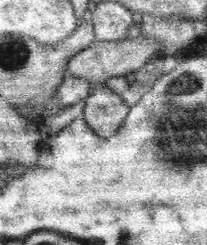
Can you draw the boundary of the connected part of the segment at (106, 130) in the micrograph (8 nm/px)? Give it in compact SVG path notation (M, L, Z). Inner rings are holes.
M94 85L86 98L83 117L97 137L110 138L125 122L129 110L121 95Z

